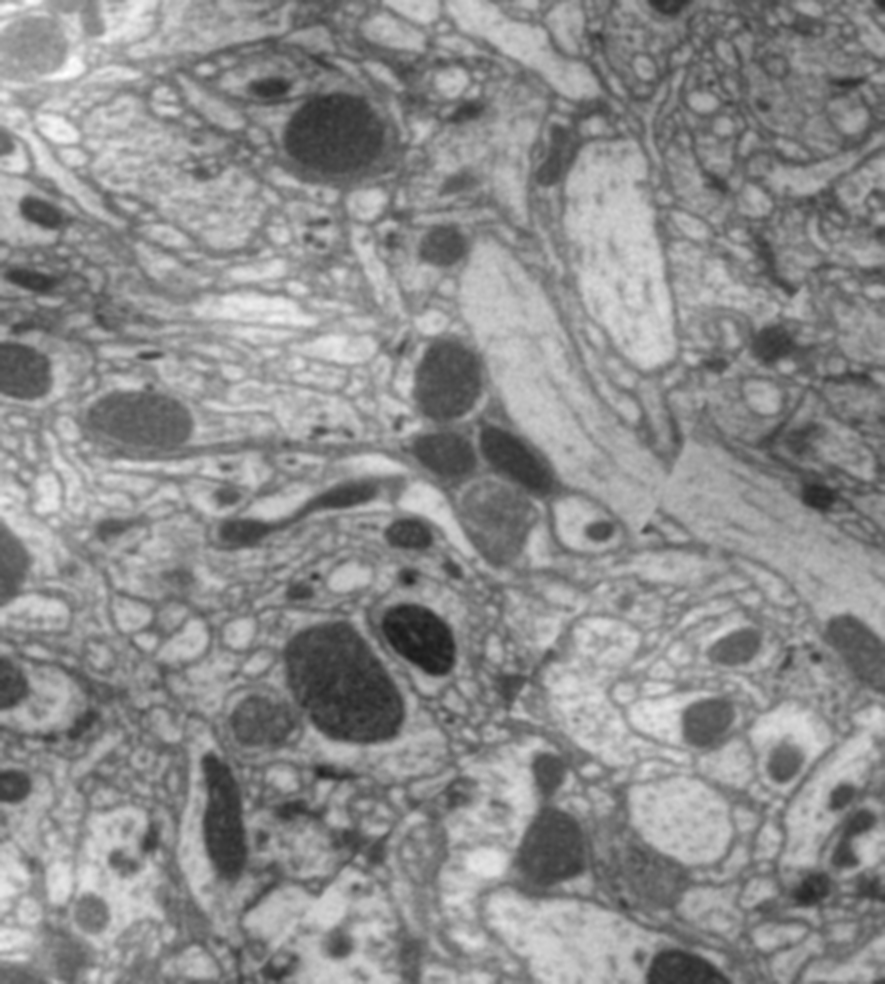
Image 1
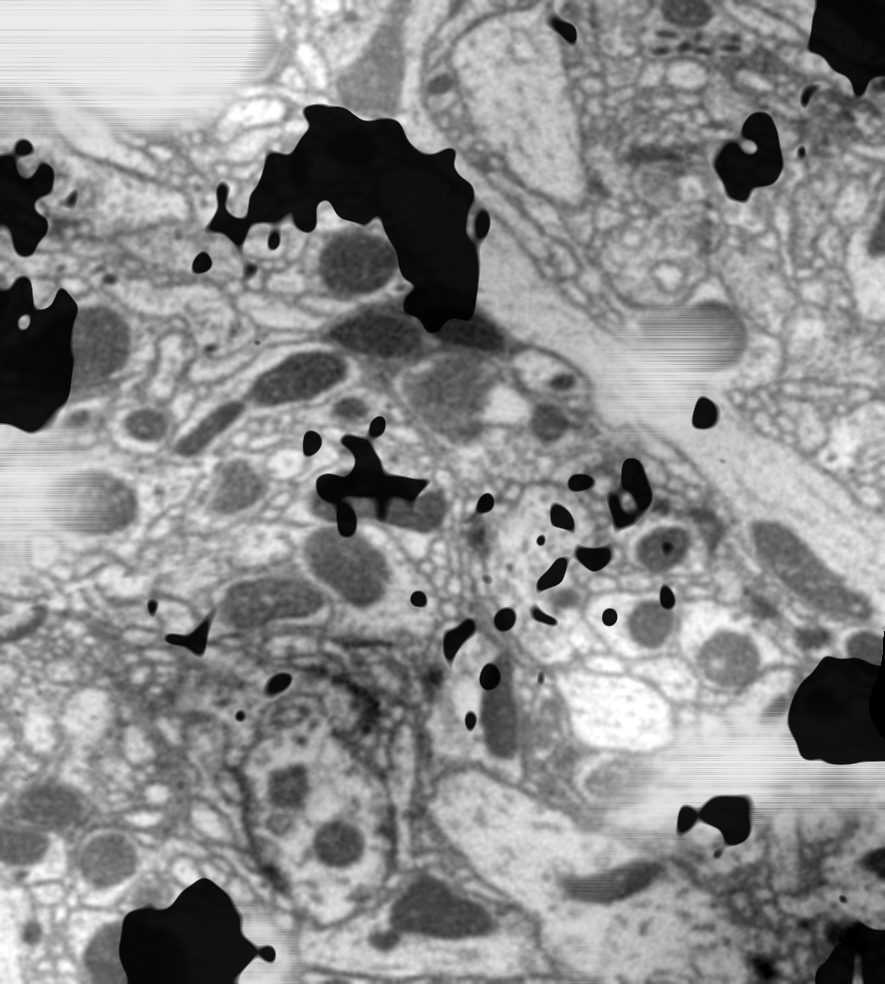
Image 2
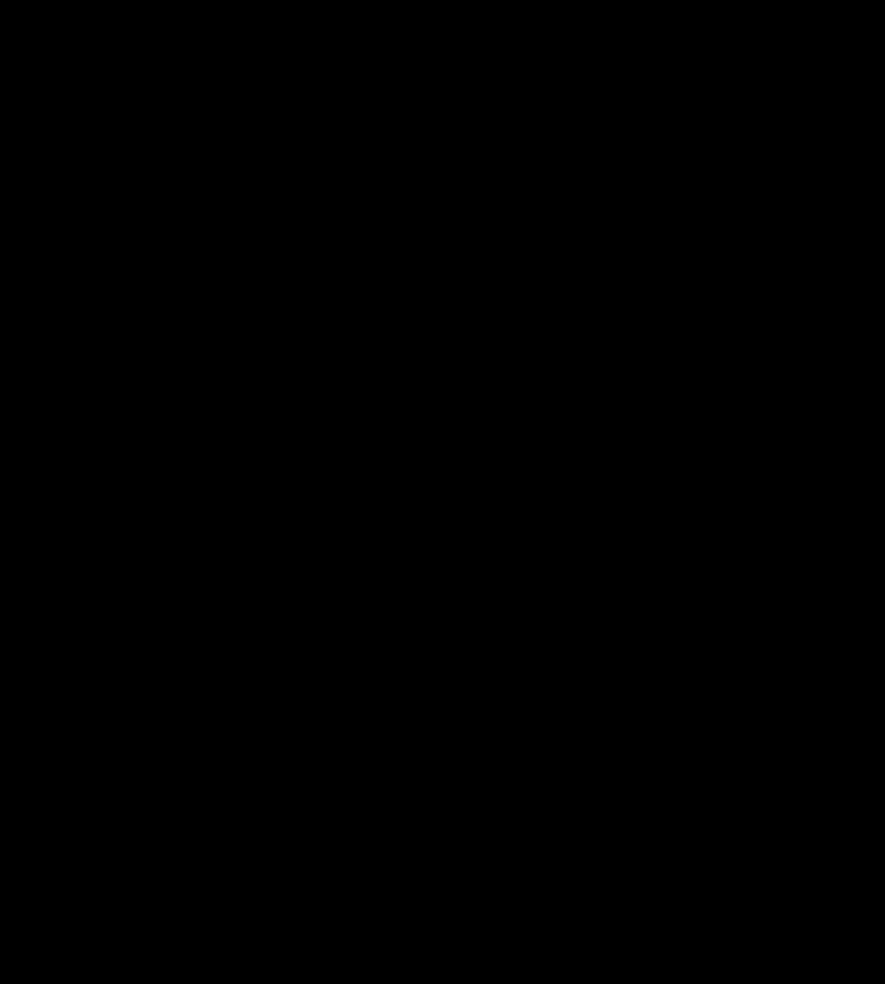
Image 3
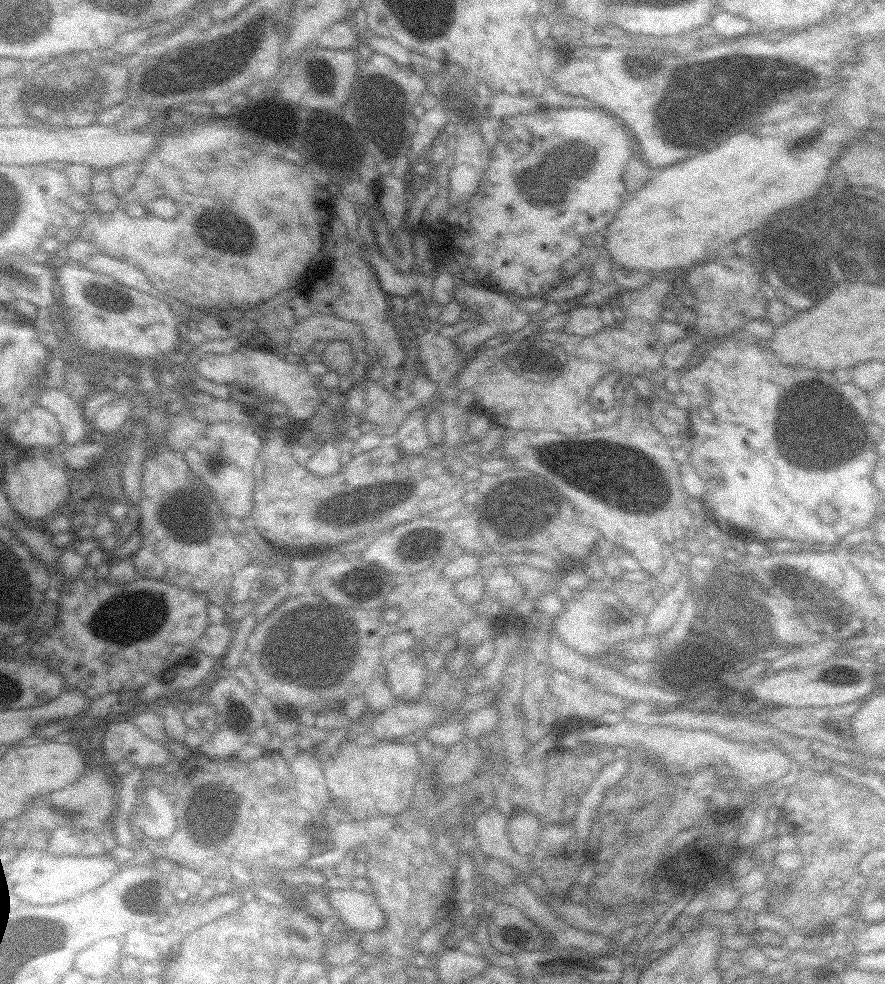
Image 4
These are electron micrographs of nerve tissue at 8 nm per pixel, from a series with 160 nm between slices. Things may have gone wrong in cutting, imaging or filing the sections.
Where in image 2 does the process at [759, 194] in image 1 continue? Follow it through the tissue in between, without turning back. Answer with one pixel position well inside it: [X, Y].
[684, 74]

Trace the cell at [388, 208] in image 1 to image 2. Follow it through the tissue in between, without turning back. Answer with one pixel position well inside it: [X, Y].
[242, 114]

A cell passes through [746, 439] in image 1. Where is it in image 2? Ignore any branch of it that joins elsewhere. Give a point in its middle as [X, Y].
[676, 234]

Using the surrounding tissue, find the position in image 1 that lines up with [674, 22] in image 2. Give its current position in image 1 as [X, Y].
[742, 162]

